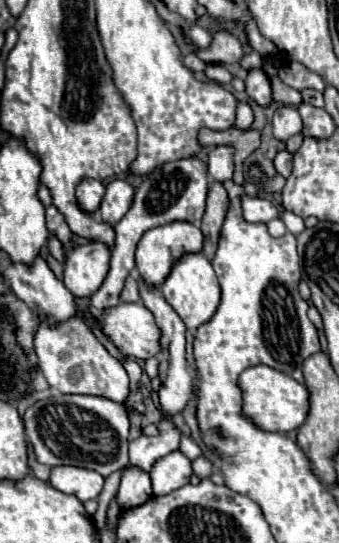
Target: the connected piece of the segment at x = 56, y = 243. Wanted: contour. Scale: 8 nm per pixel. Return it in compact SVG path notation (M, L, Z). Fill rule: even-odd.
M52 234L50 238L48 238L48 250L50 250L50 254L58 260L58 262L62 262L64 264L64 246L62 246L62 242Z

